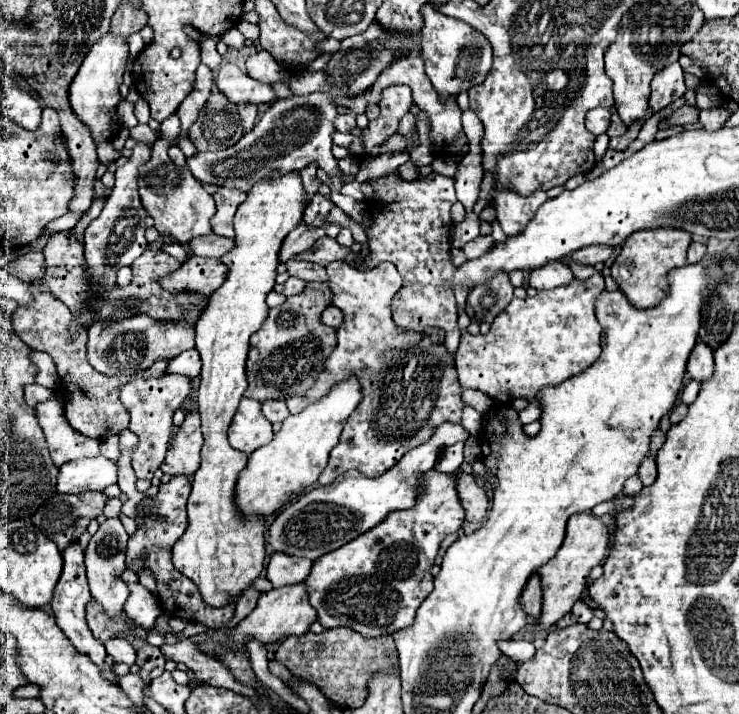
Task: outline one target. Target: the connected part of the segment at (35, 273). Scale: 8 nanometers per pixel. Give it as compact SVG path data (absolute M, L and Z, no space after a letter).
M32 251L24 257L18 257L8 265L8 271L26 283L32 283L36 277L44 275L44 253Z

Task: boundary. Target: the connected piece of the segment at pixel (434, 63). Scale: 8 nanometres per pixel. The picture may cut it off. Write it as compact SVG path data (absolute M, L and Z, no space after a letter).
M432 5L422 7L422 59L426 65L426 75L432 81L440 99L456 97L462 91L468 91L474 85L480 85L486 79L486 73L492 67L492 49L482 33L472 25L458 21L454 17L442 15Z

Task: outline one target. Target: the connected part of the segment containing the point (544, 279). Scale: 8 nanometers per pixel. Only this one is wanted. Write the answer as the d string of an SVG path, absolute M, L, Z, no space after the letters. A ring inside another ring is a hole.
M550 261L550 265L544 265L542 269L534 269L528 277L528 287L534 289L554 289L560 285L568 285L574 279L568 265L562 261Z

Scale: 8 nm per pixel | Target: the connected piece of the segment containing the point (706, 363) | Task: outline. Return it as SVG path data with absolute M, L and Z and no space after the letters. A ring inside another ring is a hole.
M696 341L694 349L690 351L690 357L688 357L688 373L692 379L696 381L706 381L714 371L714 359L712 359L712 349L702 343L702 341Z

